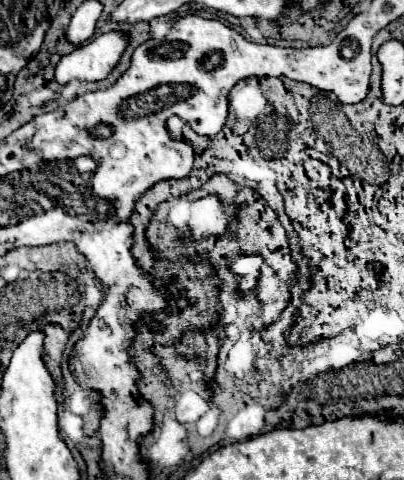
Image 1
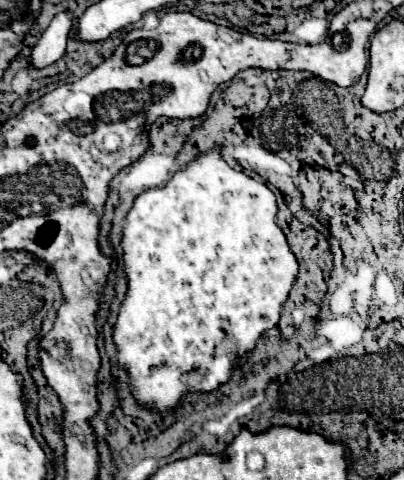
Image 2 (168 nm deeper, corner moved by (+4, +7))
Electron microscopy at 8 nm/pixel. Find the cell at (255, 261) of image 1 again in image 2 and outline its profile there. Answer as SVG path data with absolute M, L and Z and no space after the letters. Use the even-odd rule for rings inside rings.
M214 149L214 151L198 157L196 161L192 161L188 165L188 169L178 171L168 181L166 187L150 189L136 197L136 201L126 217L126 227L124 227L122 247L124 247L126 275L128 275L130 283L128 283L126 301L122 303L118 321L114 325L114 343L118 347L120 363L124 363L132 375L134 395L142 405L148 405L156 411L166 411L166 409L174 407L188 391L214 391L216 387L220 387L222 383L228 381L236 357L242 355L244 351L250 351L256 345L256 341L260 339L260 335L278 323L282 303L286 301L290 287L298 273L298 261L292 255L284 233L276 225L276 211L278 209L276 209L274 193L264 183L258 183L258 181L246 177L244 173L228 167L228 163L220 159L220 149Z

